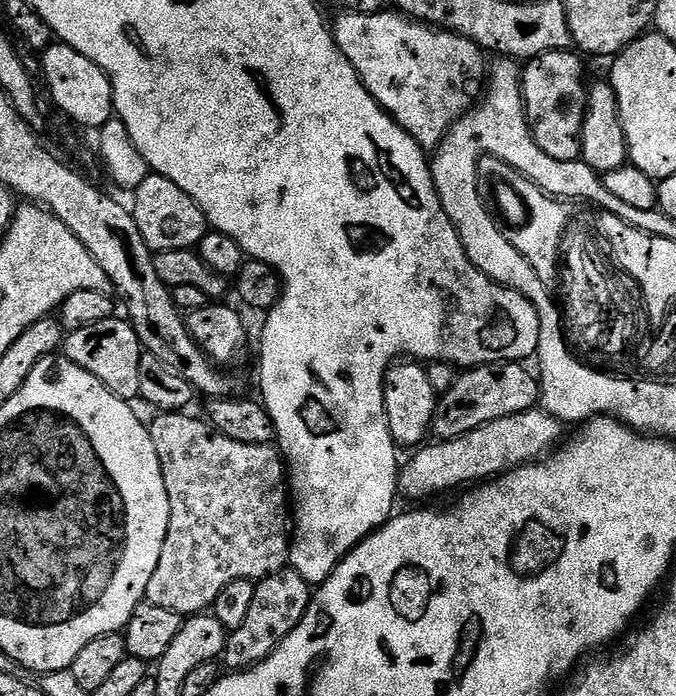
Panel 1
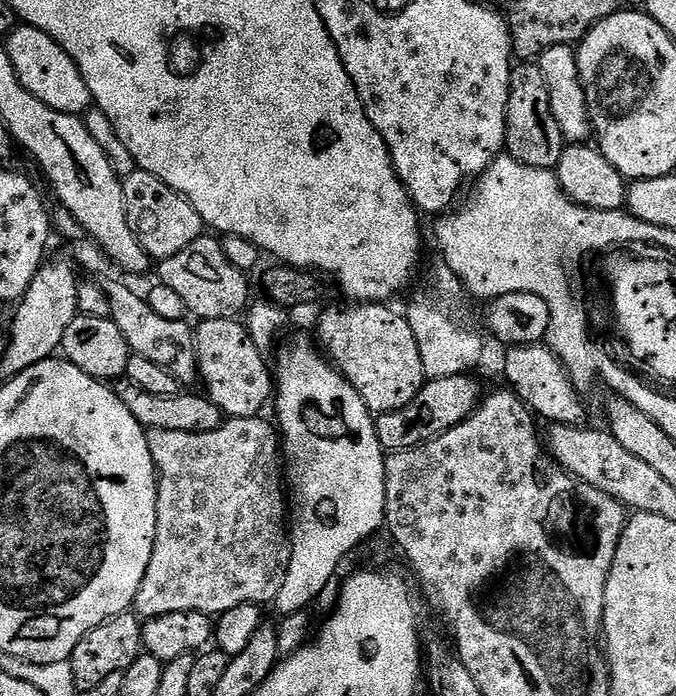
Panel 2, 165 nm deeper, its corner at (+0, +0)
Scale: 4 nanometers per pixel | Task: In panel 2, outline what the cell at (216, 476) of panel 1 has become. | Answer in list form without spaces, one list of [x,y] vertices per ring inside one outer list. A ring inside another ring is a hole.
[[[263,415],[237,420],[228,418],[218,430],[210,430],[206,434],[147,429],[150,454],[156,467],[156,537],[154,538],[154,554],[150,554],[150,566],[146,566],[142,586],[138,586],[134,605],[137,616],[149,620],[158,618],[162,614],[204,612],[215,618],[226,610],[234,610],[234,606],[243,604],[267,606],[275,601],[278,590],[282,590],[282,582],[286,582],[292,541],[290,528],[286,523],[286,484],[282,479],[282,441],[278,435],[277,425],[271,419],[268,419],[269,421],[264,419]]]

